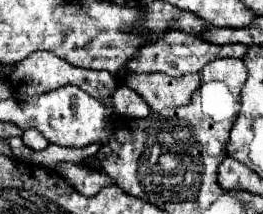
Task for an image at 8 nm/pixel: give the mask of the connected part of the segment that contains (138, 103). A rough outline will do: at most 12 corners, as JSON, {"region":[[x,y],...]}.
{"region":[[127,85],[113,93],[113,107],[119,115],[143,119],[149,105]]}

